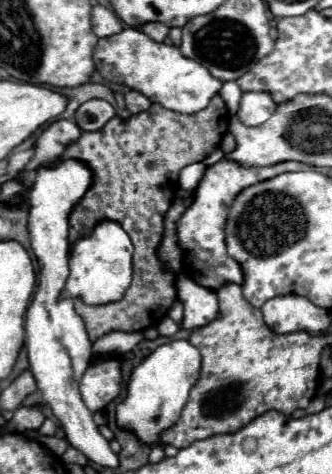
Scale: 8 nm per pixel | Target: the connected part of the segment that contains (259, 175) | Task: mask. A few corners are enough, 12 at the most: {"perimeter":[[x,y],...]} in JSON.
{"perimeter":[[219,160],[205,170],[177,224],[197,284],[243,284],[225,250],[227,210],[243,188],[301,162],[243,168]]}

